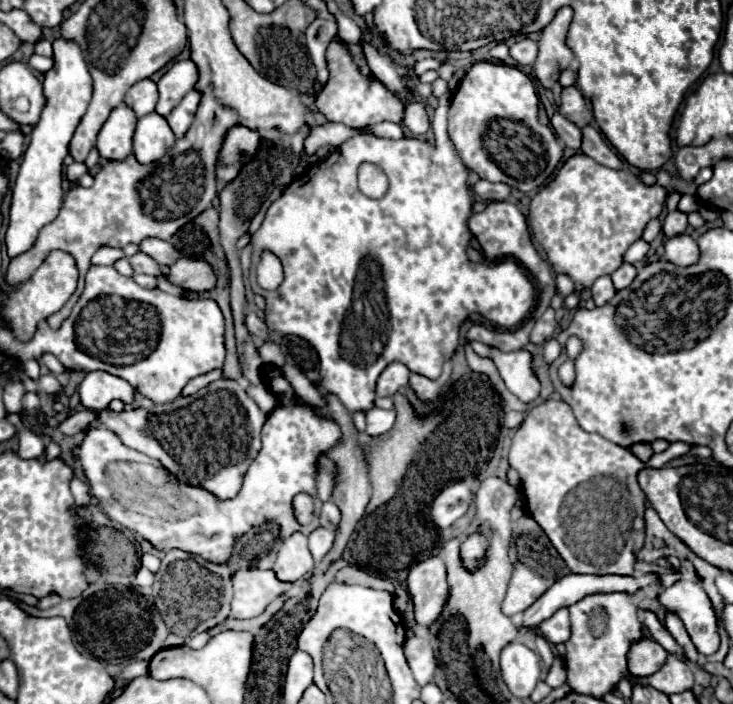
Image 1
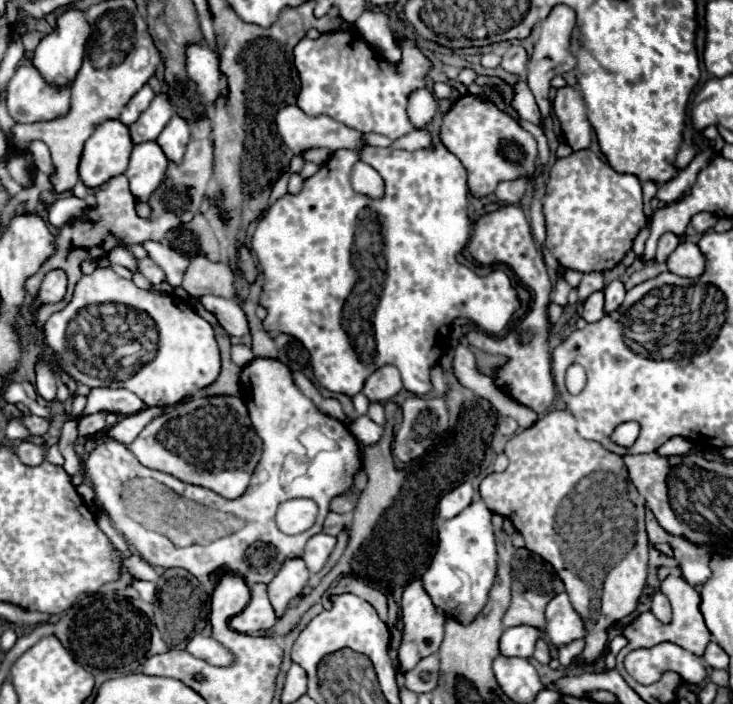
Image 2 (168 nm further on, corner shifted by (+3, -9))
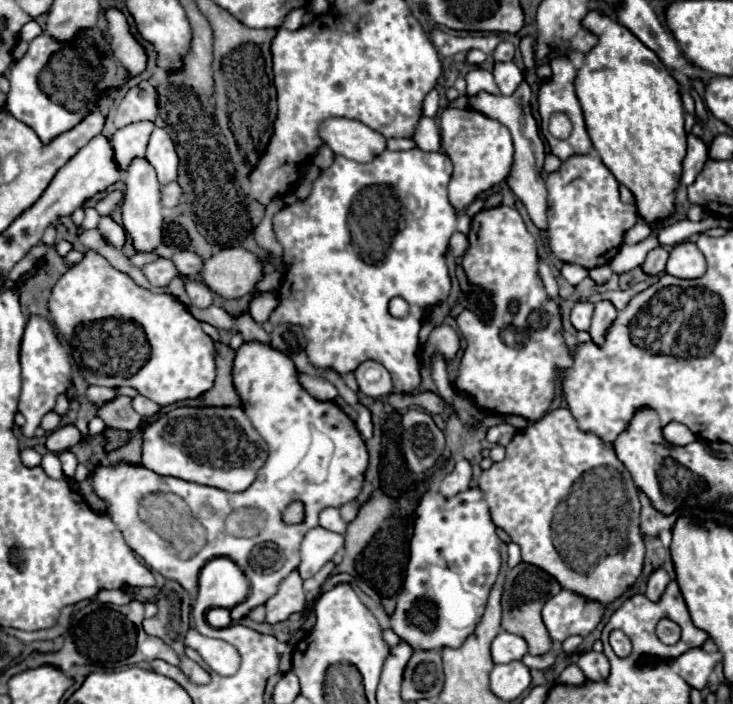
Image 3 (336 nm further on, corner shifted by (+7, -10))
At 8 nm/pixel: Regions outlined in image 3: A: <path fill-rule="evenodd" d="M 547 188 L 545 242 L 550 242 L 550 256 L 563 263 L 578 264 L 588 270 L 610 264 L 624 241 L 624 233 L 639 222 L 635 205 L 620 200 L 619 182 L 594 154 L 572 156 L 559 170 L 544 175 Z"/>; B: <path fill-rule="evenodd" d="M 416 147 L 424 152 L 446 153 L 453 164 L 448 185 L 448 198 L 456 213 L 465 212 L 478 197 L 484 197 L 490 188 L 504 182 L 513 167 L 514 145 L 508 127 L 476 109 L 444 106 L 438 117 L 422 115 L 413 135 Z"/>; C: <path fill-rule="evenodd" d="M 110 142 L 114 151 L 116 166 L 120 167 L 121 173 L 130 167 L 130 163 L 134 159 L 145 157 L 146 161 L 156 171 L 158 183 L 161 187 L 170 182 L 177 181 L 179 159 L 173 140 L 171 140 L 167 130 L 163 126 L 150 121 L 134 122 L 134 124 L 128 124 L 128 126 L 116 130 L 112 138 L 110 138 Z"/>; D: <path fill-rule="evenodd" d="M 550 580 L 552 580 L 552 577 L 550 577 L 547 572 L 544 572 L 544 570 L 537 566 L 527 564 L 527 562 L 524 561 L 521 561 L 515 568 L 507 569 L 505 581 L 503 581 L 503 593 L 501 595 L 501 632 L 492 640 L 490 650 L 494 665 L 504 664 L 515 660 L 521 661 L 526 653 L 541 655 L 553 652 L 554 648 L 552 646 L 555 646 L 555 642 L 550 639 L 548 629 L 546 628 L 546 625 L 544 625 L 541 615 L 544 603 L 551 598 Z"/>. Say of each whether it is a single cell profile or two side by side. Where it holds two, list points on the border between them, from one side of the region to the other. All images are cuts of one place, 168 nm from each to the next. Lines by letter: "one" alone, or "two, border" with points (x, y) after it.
A: one
B: two, border (438, 117), (440, 134), (441, 150)
C: two, border (157, 125), (149, 134), (144, 152), (145, 156)
D: two, border (501, 629), (504, 628), (519, 635), (527, 645), (528, 652)

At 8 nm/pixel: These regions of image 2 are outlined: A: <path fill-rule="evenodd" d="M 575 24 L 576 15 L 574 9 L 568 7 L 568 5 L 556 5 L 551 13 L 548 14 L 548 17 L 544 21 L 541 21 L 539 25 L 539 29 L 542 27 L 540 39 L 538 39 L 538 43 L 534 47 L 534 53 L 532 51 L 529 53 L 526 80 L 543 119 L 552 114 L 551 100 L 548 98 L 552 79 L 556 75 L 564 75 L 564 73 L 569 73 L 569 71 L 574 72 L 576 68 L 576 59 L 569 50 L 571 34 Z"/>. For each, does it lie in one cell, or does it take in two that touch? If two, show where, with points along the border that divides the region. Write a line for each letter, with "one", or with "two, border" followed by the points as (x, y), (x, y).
A: one

